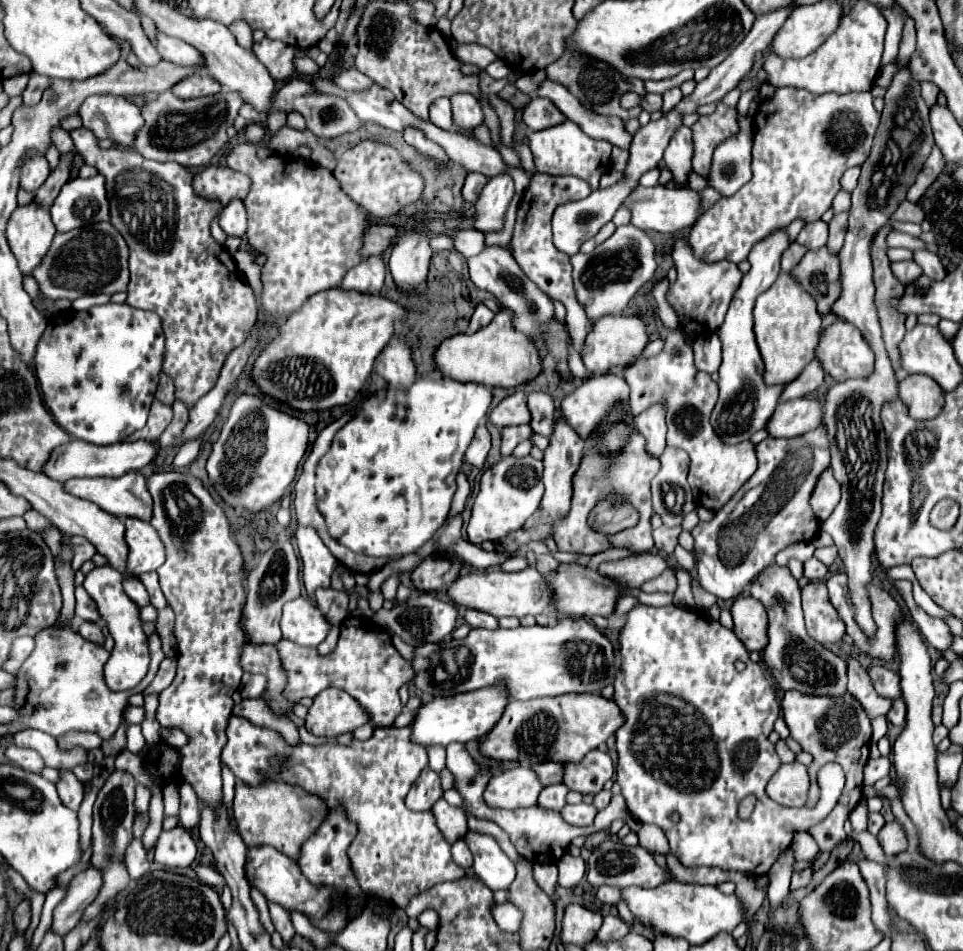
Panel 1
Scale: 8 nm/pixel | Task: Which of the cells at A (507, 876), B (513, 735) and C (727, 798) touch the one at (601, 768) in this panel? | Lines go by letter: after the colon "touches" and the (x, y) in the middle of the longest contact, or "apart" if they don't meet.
A: apart
B: touches (581, 758)
C: touches (615, 769)

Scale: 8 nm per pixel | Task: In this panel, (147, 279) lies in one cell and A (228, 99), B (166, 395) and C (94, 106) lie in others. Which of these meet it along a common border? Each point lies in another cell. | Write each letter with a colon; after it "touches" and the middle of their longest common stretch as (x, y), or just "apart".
A: touches (159, 160)
B: touches (172, 383)
C: touches (91, 131)

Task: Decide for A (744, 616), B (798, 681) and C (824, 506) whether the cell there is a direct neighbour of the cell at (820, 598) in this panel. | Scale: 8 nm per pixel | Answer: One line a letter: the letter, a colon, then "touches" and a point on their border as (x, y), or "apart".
A: apart
B: touches (804, 621)
C: apart

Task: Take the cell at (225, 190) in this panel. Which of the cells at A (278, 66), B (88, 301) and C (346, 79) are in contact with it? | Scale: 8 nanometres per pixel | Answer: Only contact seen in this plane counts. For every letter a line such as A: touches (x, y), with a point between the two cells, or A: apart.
A: apart
B: apart
C: apart

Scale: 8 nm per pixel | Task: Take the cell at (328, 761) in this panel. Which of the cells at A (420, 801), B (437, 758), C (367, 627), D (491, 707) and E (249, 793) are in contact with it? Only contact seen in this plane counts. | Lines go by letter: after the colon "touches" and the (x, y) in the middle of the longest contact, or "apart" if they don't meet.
A: touches (409, 790)
B: touches (427, 757)
C: touches (383, 726)
D: touches (415, 742)
E: touches (301, 787)

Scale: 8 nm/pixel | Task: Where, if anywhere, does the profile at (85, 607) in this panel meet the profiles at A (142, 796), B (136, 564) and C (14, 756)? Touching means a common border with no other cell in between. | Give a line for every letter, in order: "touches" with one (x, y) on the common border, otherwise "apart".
A: apart
B: apart
C: apart

